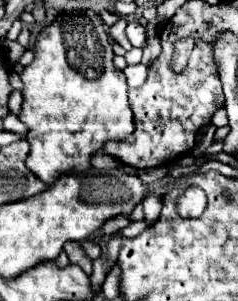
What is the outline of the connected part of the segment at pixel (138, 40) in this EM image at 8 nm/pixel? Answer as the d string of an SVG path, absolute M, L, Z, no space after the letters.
M137 20L129 22L129 24L127 24L127 38L129 38L129 42L131 42L135 48L143 48L143 46L145 46L145 40L147 40L147 36L145 36L145 26L141 26Z

